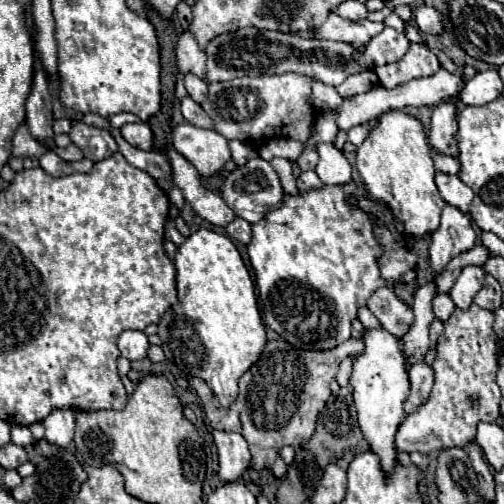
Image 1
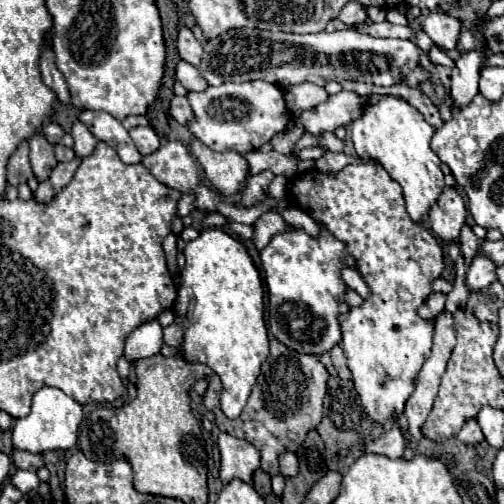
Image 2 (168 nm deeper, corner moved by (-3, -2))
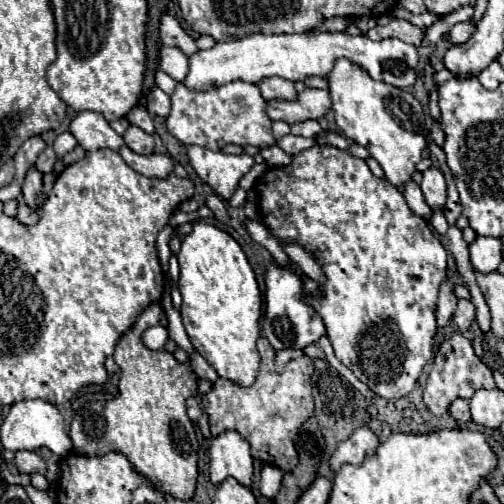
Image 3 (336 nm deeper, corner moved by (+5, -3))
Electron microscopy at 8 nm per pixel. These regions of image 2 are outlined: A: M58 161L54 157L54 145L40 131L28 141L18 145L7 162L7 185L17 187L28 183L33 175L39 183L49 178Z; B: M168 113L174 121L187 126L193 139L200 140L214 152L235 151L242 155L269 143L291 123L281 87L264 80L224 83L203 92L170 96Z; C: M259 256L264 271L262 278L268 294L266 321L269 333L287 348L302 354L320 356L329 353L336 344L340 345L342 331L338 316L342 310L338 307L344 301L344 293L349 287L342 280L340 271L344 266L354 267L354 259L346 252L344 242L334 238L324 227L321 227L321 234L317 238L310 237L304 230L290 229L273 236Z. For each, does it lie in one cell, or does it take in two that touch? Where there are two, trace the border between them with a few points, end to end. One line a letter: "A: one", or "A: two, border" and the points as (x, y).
A: two, border (27, 141), (28, 158), (33, 174)
B: two, border (186, 95), (185, 97), (191, 107), (192, 117), (184, 124)
C: one

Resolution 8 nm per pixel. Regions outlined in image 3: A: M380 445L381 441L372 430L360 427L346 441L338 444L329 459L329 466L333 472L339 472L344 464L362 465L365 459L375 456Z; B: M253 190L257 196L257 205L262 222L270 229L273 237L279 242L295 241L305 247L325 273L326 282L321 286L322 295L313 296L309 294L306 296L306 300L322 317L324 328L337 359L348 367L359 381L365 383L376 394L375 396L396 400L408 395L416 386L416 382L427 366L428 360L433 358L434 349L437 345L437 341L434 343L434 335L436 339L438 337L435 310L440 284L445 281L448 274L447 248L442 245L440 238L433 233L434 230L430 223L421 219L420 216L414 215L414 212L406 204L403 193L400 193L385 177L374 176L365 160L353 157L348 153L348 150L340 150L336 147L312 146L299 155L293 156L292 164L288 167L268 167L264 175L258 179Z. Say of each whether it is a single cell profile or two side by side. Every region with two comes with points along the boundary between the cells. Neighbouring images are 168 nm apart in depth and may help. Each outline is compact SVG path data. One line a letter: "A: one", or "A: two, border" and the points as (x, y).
A: one
B: one

